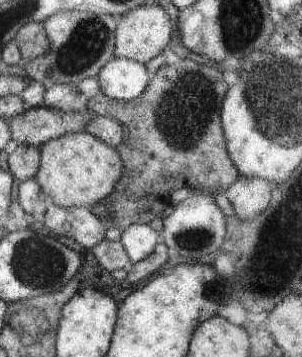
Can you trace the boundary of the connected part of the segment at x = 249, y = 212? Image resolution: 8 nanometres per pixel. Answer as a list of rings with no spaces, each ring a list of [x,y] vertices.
[[[239,175],[224,192],[237,218],[253,218],[263,212],[271,200],[271,184],[262,178]]]

